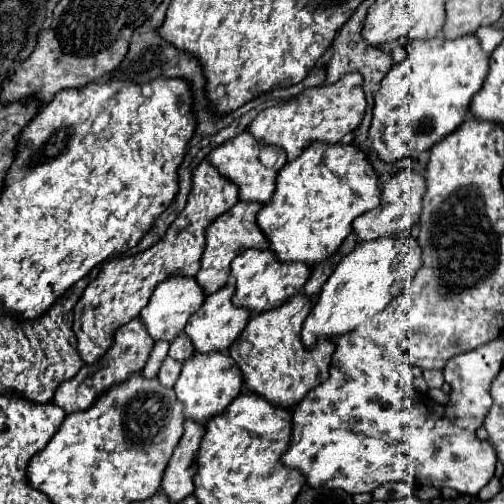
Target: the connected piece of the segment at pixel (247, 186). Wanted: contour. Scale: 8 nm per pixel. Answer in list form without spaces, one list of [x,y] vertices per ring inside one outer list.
[[[242,132],[236,138],[226,140],[208,154],[208,160],[214,168],[218,168],[220,174],[232,178],[240,186],[240,200],[256,200],[262,204],[266,204],[272,198],[278,170],[288,162],[283,149],[267,144],[260,147],[260,142],[250,132]]]

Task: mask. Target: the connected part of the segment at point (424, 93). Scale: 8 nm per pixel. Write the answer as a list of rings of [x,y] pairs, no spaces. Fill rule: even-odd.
[[[476,34],[448,40],[444,36],[430,40],[410,40],[406,58],[392,66],[374,94],[374,118],[370,140],[374,152],[394,162],[404,156],[418,158],[424,150],[452,134],[466,118],[472,96],[484,84],[490,56],[482,50]]]

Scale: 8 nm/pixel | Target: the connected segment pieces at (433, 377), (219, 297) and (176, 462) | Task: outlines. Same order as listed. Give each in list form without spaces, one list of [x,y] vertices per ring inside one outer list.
[[[426,370],[424,372],[424,380],[426,380],[428,388],[442,388],[444,374],[442,374],[442,370]]]
[[[226,284],[224,288],[220,288],[214,294],[206,296],[202,306],[190,316],[188,326],[184,330],[192,338],[196,352],[212,352],[212,350],[226,352],[232,346],[232,342],[240,336],[244,326],[248,324],[250,312],[246,308],[242,308],[242,306],[234,306],[232,304],[234,292],[236,292],[236,288],[232,284]]]
[[[186,420],[184,436],[172,454],[172,460],[162,478],[162,492],[170,502],[180,502],[184,496],[194,492],[196,476],[196,454],[200,450],[200,440],[204,436],[204,424],[196,420]]]

